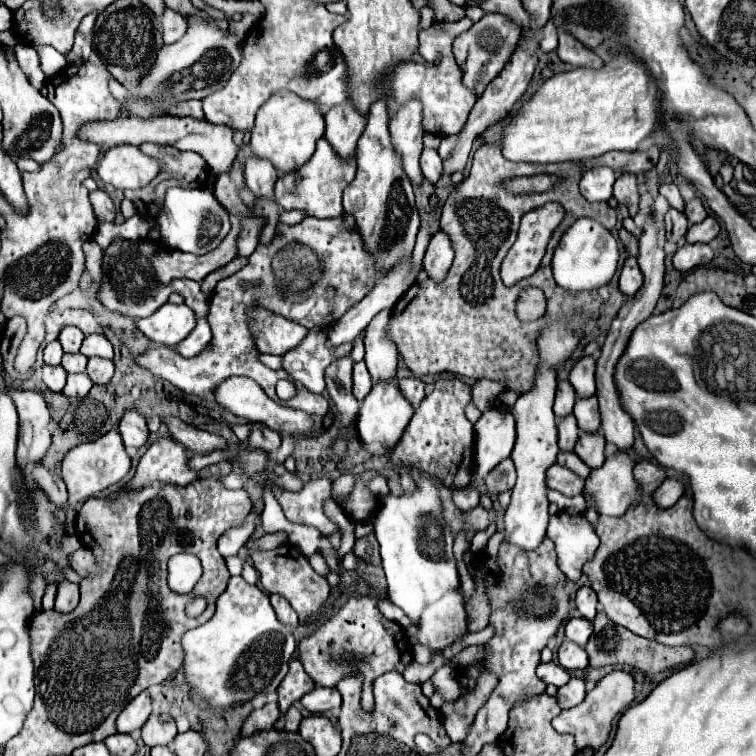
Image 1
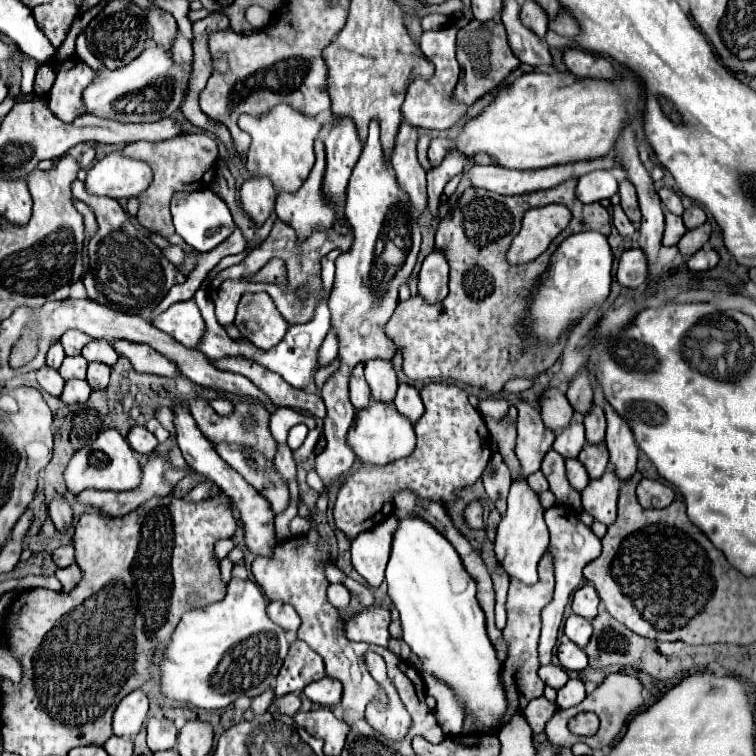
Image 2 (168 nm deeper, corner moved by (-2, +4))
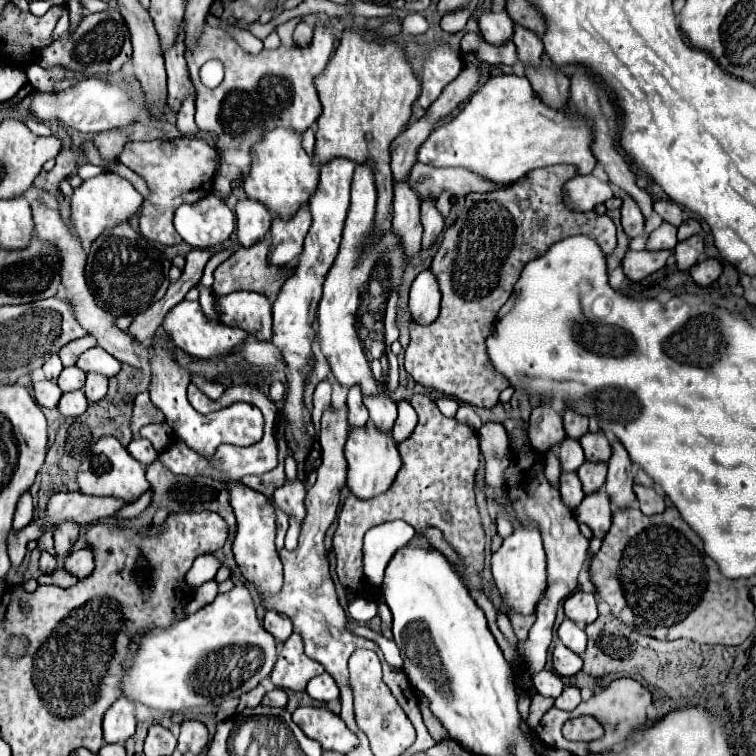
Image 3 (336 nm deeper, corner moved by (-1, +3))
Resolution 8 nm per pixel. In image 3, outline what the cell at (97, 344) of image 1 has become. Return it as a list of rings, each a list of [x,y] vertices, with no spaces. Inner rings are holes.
[[[93,347],[93,349],[87,349],[79,359],[77,359],[77,367],[83,369],[85,373],[93,371],[93,373],[101,373],[105,377],[113,377],[119,373],[121,369],[121,363],[109,355],[105,349],[101,347]]]

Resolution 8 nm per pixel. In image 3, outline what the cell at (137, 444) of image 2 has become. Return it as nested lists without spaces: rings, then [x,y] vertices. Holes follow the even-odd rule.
[[[143,437],[133,439],[127,449],[129,449],[129,453],[131,453],[139,463],[143,463],[143,465],[151,465],[151,463],[157,459],[157,451],[155,451],[153,445],[151,445],[147,439],[143,439]]]

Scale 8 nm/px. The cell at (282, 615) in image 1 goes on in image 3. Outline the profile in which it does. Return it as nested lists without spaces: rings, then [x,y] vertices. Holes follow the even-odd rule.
[[[267,611],[265,619],[263,619],[263,627],[267,631],[271,631],[271,635],[281,643],[287,641],[289,635],[293,633],[293,625],[291,625],[289,617],[281,615],[281,613],[275,613],[275,611]]]

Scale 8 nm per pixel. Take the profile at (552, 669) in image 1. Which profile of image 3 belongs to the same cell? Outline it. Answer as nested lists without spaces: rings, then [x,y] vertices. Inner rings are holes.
[[[539,671],[533,675],[533,683],[537,687],[537,693],[541,693],[543,697],[553,697],[557,699],[563,691],[563,683],[561,683],[561,677],[553,671]]]

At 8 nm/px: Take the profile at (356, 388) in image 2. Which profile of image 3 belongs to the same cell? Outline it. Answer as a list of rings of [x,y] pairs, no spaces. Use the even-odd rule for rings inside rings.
[[[359,385],[351,387],[349,389],[349,395],[347,395],[347,421],[349,421],[349,427],[351,429],[357,429],[357,427],[365,427],[367,425],[367,419],[369,419],[369,413],[363,405],[363,395],[361,395],[361,389]]]

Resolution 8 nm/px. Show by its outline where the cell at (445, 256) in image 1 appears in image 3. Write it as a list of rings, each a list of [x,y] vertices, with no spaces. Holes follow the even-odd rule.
[[[429,269],[421,271],[413,281],[409,293],[411,319],[421,325],[433,323],[439,315],[439,301],[441,301],[441,293],[439,293],[437,279]]]

